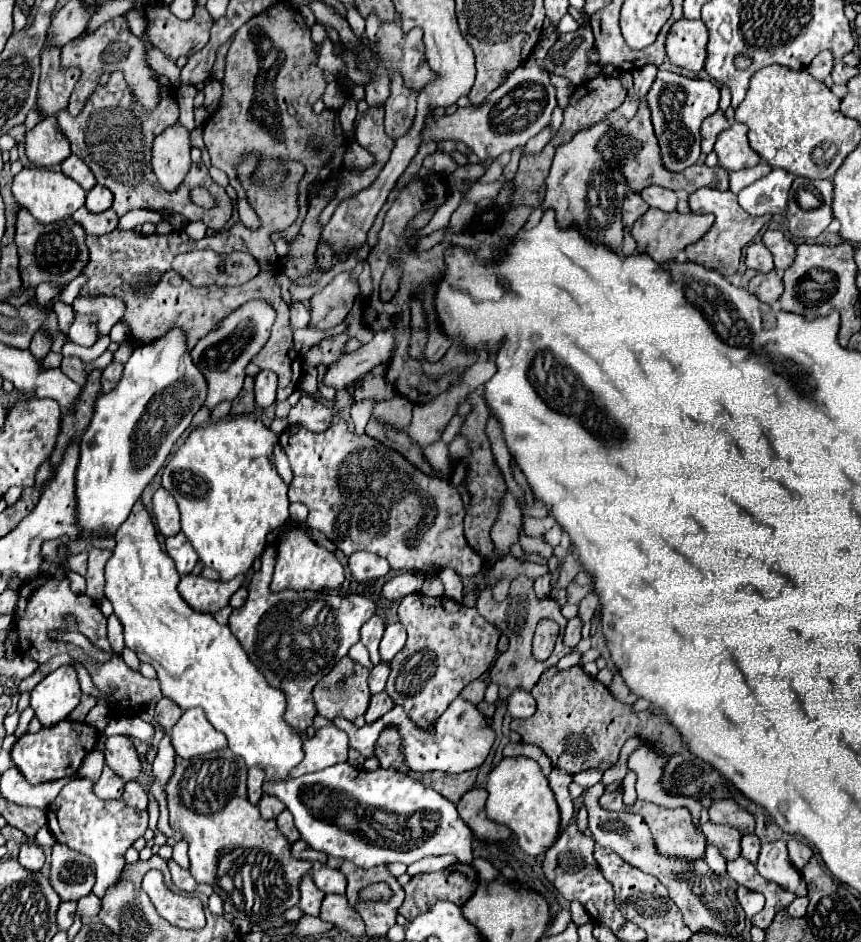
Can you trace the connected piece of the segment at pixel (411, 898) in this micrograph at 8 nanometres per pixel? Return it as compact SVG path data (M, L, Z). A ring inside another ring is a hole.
M451 865L435 873L421 873L405 885L405 901L399 913L413 921L417 915L429 911L437 901L451 901L463 905L477 889L477 873L471 865Z

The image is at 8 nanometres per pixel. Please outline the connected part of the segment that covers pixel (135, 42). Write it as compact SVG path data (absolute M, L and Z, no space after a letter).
M115 17L115 19L99 25L95 31L87 33L85 37L77 37L77 39L69 41L61 51L61 63L65 67L77 65L83 71L83 75L81 75L81 79L77 83L77 89L71 95L71 101L69 101L69 107L67 107L69 113L81 113L81 109L85 107L85 101L95 91L101 73L117 71L117 69L121 69L125 73L129 85L133 85L137 101L145 109L155 109L157 101L159 101L159 83L153 79L155 71L149 69L149 65L145 63L143 53L145 53L143 43L131 33L131 29L129 29L129 25L127 25L127 21L123 17Z

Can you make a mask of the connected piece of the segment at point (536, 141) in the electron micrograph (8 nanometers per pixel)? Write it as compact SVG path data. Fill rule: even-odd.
M550 125L545 127L536 137L531 138L523 149L524 154L537 154L549 143L551 140L551 128Z

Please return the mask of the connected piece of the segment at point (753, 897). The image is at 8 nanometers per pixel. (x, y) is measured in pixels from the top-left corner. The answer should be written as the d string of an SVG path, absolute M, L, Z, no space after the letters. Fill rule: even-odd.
M739 887L737 889L737 899L739 899L739 903L741 903L741 907L743 907L743 911L747 915L757 915L763 909L763 903L765 903L761 893L749 891L747 887Z

